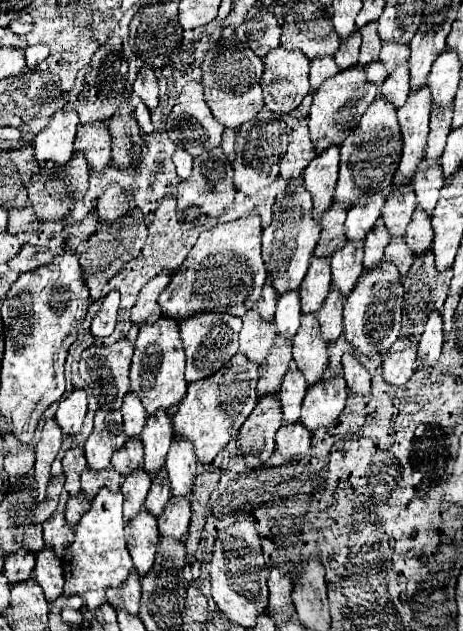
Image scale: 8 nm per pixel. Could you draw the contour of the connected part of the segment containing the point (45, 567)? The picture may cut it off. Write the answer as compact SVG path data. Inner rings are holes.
M45 545L45 549L37 555L33 579L43 589L49 605L53 605L61 597L65 583L63 569L61 569L61 561L55 557L55 553L51 553L49 545Z

